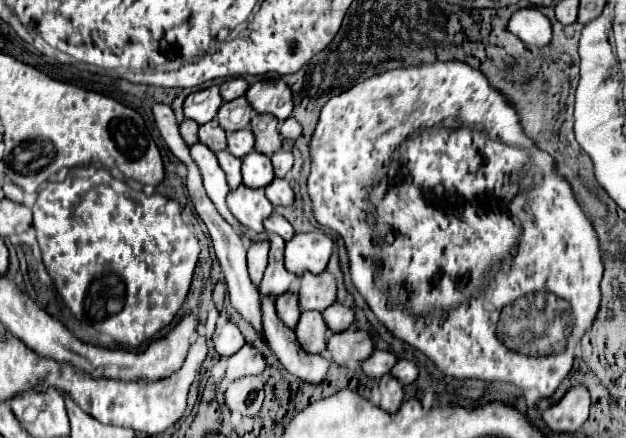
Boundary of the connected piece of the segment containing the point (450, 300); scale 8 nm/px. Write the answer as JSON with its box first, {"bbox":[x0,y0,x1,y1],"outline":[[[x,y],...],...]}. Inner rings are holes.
{"bbox":[308,59,604,397],"outline":[[[452,59],[452,61],[438,61],[438,63],[426,63],[426,65],[420,63],[420,65],[410,65],[410,67],[404,67],[404,69],[384,71],[382,75],[374,75],[374,77],[368,77],[368,79],[356,83],[354,87],[342,91],[340,95],[330,97],[326,101],[326,105],[322,107],[320,119],[318,119],[316,129],[314,129],[314,135],[310,139],[310,159],[312,159],[312,169],[310,169],[310,175],[308,175],[308,195],[310,195],[310,201],[312,201],[314,219],[320,225],[332,229],[334,233],[338,233],[344,239],[354,287],[366,299],[368,307],[374,311],[378,321],[388,331],[392,331],[394,337],[398,337],[404,343],[412,345],[414,349],[426,353],[430,357],[430,361],[436,365],[436,369],[440,369],[446,377],[454,377],[454,379],[480,379],[480,381],[486,381],[486,383],[500,381],[500,383],[512,383],[520,391],[536,389],[536,391],[540,391],[540,397],[552,397],[554,395],[554,391],[560,387],[560,383],[572,371],[576,345],[582,341],[584,333],[594,325],[594,319],[596,319],[596,315],[600,311],[600,303],[602,303],[600,281],[602,281],[602,275],[604,275],[602,251],[600,251],[600,243],[598,243],[598,233],[594,231],[594,225],[590,223],[590,219],[578,207],[578,201],[574,199],[570,183],[566,179],[562,179],[562,175],[558,175],[558,169],[554,167],[554,159],[550,159],[550,155],[546,155],[546,151],[538,149],[536,143],[526,136],[526,131],[521,127],[520,115],[518,115],[516,107],[504,97],[504,93],[500,93],[498,89],[494,89],[488,83],[488,79],[486,79],[486,75],[482,71],[470,67],[464,61]],[[436,125],[438,125],[438,131],[418,131],[412,139],[408,139],[416,129],[420,129],[420,127],[436,127]],[[400,143],[404,143],[404,147],[400,149],[400,155],[396,157],[398,163],[396,163],[396,159],[390,159],[390,157],[394,155],[394,149]],[[388,159],[390,159],[390,163],[386,163],[386,167],[382,167],[382,175],[376,177],[378,167],[384,161],[388,161]],[[384,291],[390,297],[398,295],[398,303],[402,303],[402,307],[406,307],[408,311],[414,311],[414,315],[404,313],[398,305],[394,305],[390,301],[390,297]],[[530,291],[552,291],[552,293],[556,293],[558,297],[566,299],[572,305],[574,329],[572,329],[572,335],[568,337],[568,345],[566,345],[564,353],[548,355],[548,357],[518,355],[516,351],[510,351],[508,347],[502,347],[502,341],[494,335],[494,327],[498,323],[498,315],[500,315],[502,307],[506,303],[512,303],[514,299],[530,293]]]}

